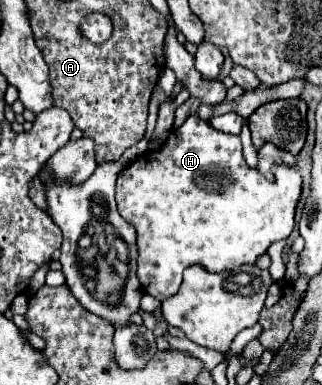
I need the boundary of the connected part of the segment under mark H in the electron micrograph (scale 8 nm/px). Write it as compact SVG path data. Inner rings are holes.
M192 113L178 129L170 131L168 145L140 155L116 181L116 201L120 215L134 225L138 233L138 279L144 293L164 301L172 297L182 283L182 271L190 265L202 265L210 273L236 271L240 265L254 265L268 247L286 239L294 229L294 209L300 199L302 177L296 167L276 165L276 181L258 181L258 171L246 167L238 135L216 131L208 121Z

